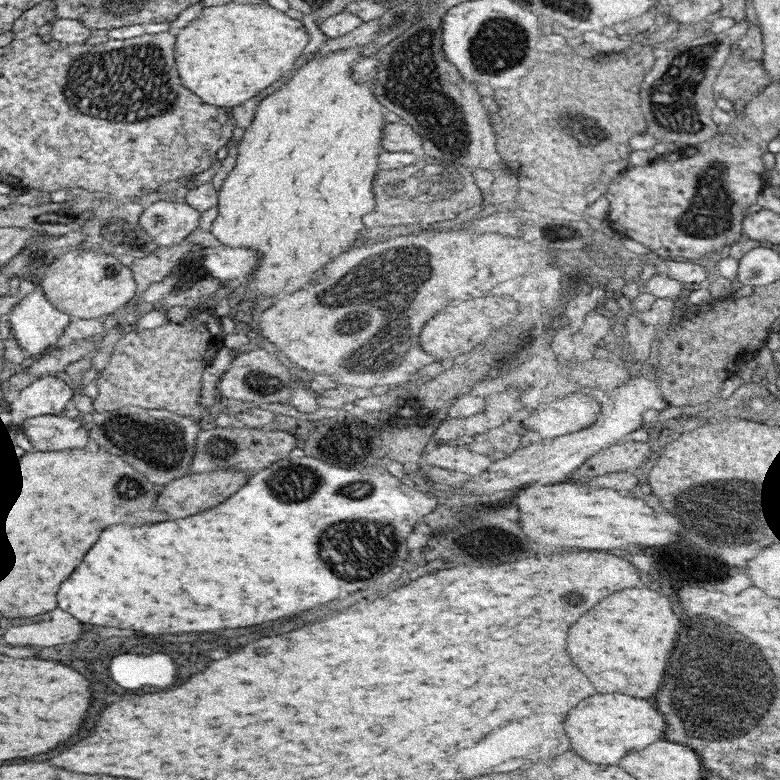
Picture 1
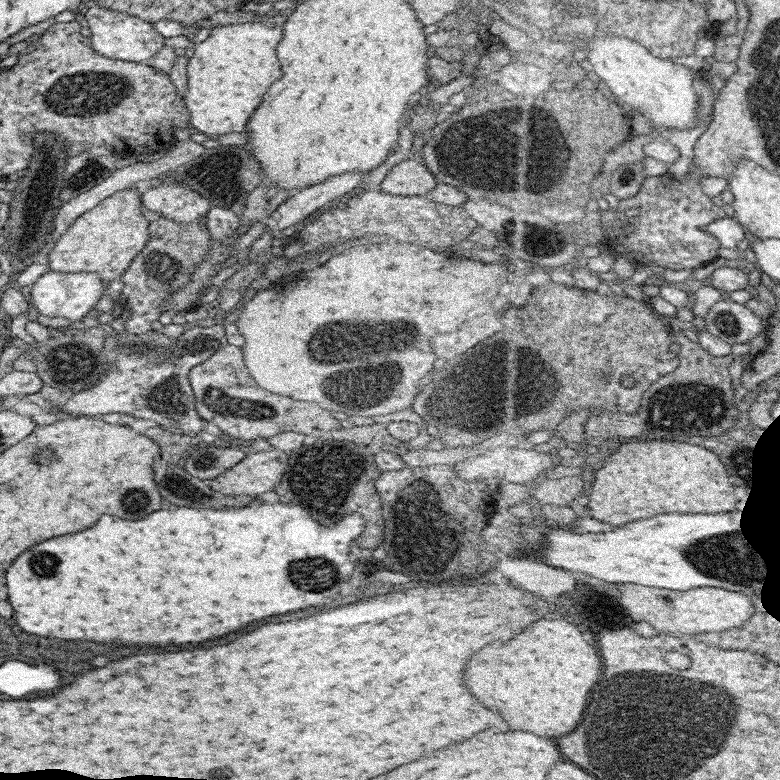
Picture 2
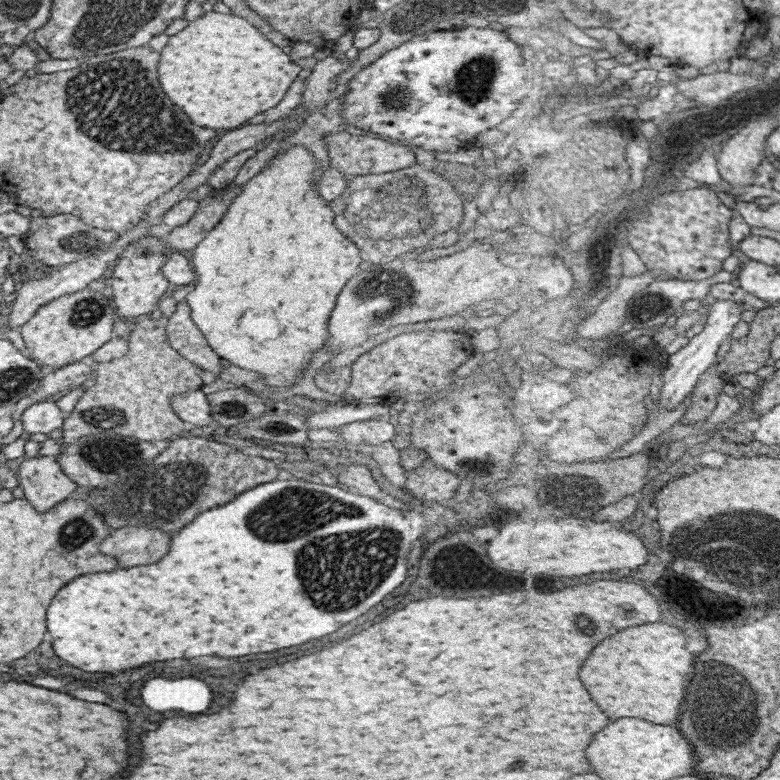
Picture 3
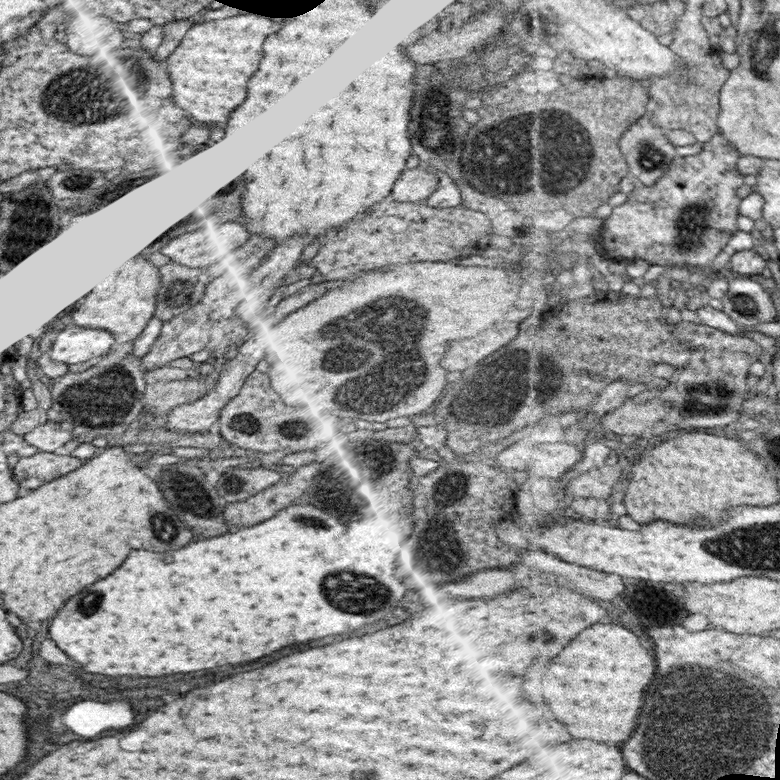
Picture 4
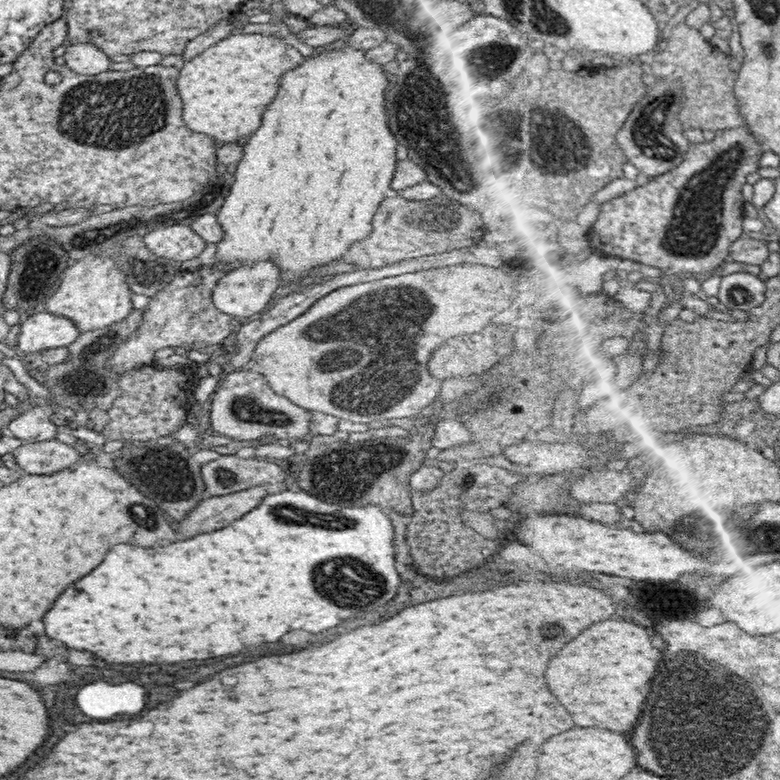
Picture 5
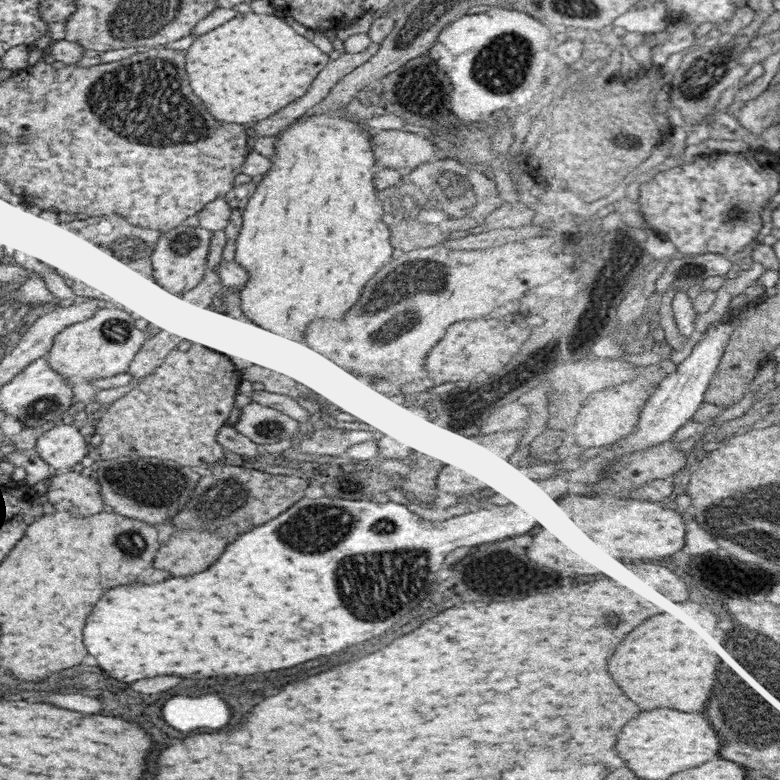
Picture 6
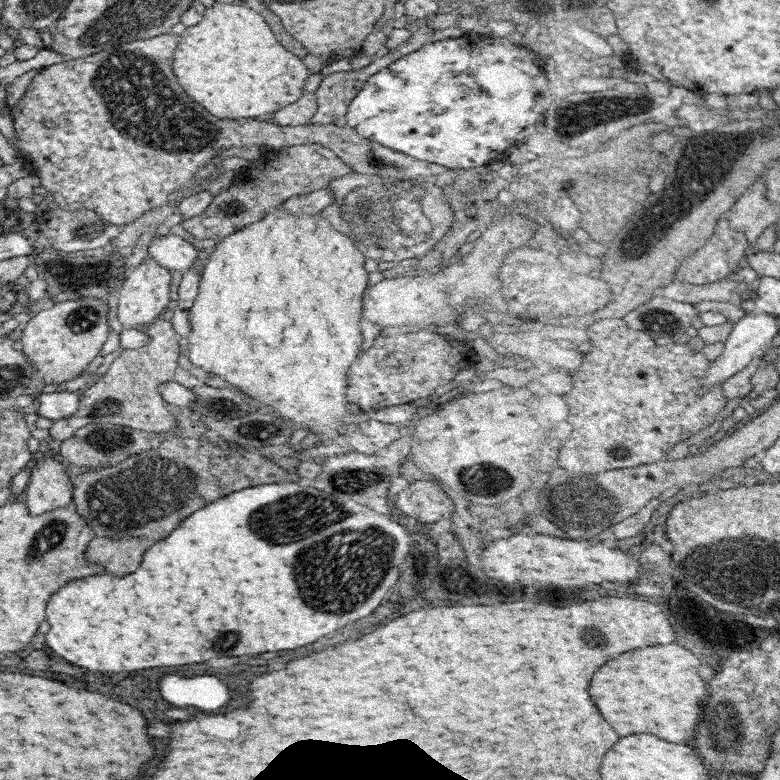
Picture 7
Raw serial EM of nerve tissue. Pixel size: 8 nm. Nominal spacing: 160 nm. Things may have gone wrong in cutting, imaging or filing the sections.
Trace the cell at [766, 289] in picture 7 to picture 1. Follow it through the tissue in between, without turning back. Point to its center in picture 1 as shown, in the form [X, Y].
[760, 267]

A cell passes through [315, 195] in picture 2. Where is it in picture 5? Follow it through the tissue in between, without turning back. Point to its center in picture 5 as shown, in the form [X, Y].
[242, 293]

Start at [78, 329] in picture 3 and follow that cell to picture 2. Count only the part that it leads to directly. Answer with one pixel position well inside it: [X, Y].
[104, 241]

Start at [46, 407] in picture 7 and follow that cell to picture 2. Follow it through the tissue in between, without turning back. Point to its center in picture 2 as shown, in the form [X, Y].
[13, 383]

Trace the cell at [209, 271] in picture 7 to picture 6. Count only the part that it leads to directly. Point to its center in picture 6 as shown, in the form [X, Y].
[314, 231]

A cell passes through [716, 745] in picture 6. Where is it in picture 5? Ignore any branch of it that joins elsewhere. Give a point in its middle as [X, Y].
[578, 764]

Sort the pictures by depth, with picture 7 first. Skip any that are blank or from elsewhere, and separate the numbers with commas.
7, 3, 6, 1, 5, 4, 2

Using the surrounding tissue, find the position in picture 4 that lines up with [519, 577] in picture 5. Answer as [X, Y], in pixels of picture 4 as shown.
[522, 579]

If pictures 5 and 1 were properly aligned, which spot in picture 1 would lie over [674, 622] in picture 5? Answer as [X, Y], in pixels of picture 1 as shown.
[683, 588]

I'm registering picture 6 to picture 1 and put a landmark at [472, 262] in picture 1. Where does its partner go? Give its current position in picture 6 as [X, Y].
[492, 278]

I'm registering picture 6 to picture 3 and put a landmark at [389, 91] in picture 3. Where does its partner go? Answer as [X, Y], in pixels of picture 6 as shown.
[410, 82]

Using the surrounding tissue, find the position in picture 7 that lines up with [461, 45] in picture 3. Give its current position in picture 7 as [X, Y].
[485, 54]

